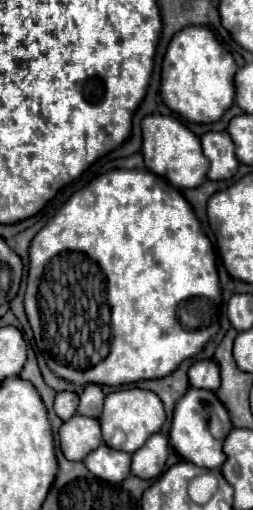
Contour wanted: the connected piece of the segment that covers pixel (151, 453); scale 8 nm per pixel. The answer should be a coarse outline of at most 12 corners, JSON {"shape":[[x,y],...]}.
{"shape":[[152,434],[132,454],[132,474],[158,478],[168,458],[168,438]]}

